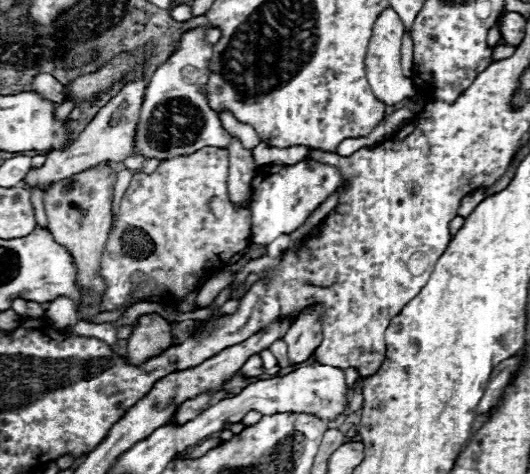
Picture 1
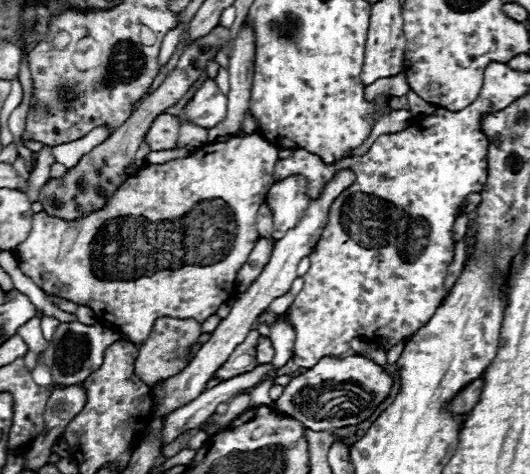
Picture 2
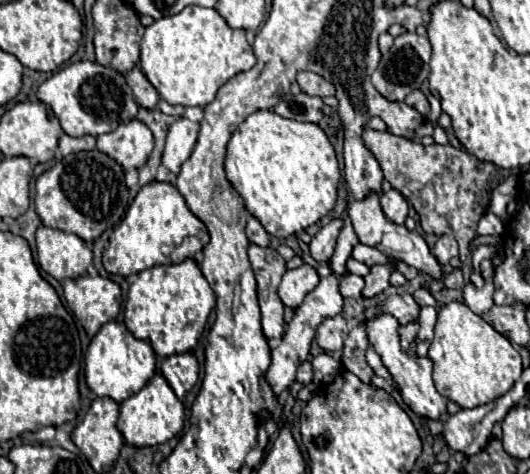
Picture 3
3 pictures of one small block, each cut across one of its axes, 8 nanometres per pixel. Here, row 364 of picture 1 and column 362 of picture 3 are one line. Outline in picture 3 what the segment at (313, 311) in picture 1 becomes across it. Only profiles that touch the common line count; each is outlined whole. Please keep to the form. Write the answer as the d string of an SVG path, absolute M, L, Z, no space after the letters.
M390 260L388 264L376 264L370 268L370 274L364 278L366 286L362 290L364 298L374 298L378 292L382 292L384 288L390 286L388 276L394 272L394 260Z

